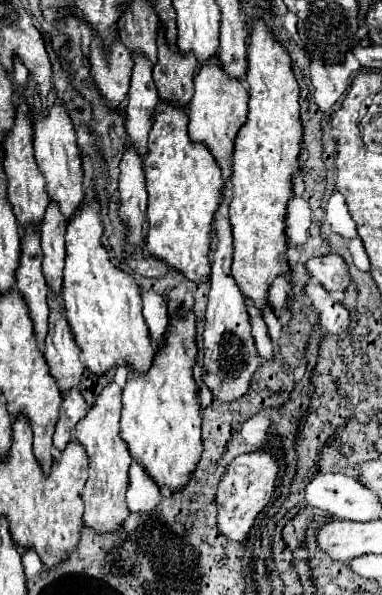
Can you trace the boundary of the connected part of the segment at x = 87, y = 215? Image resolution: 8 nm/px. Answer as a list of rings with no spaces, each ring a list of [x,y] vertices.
[[[92,200],[90,206],[82,202],[80,212],[66,228],[66,266],[64,266],[64,314],[76,346],[82,350],[84,366],[96,376],[108,374],[112,368],[124,364],[130,370],[146,372],[152,366],[156,350],[148,336],[142,318],[140,288],[134,278],[120,272],[102,246],[100,206]]]

